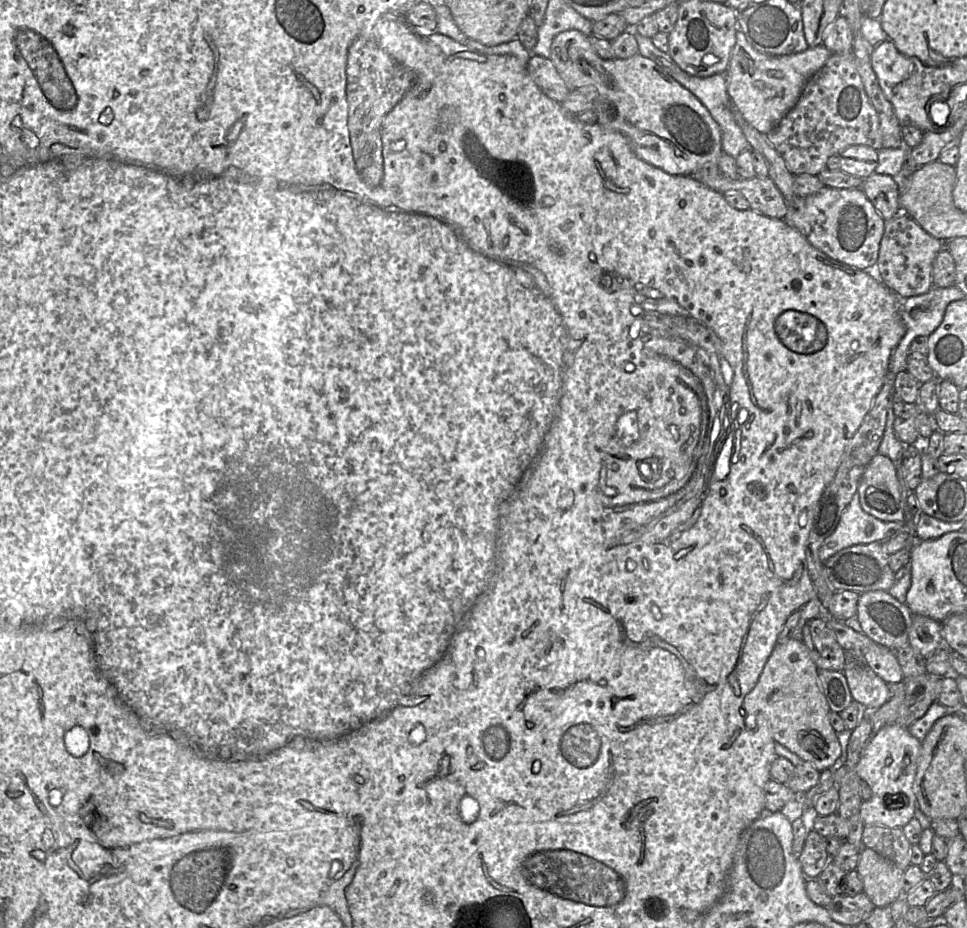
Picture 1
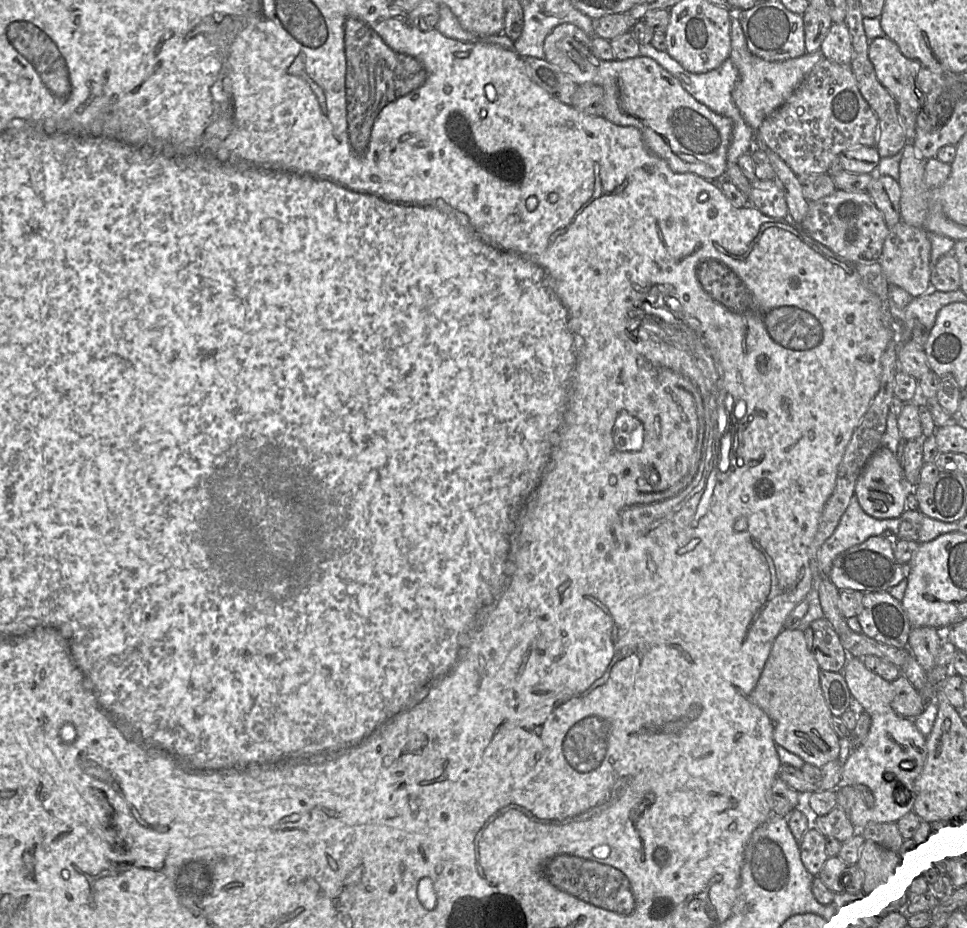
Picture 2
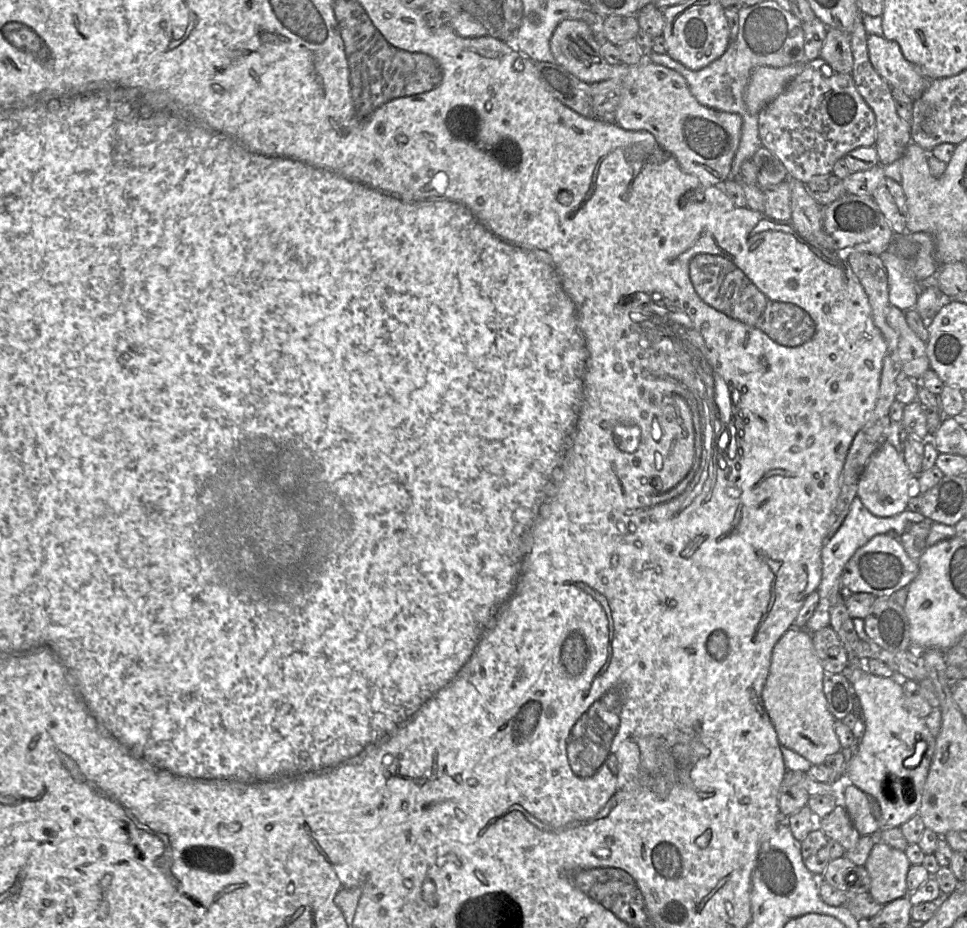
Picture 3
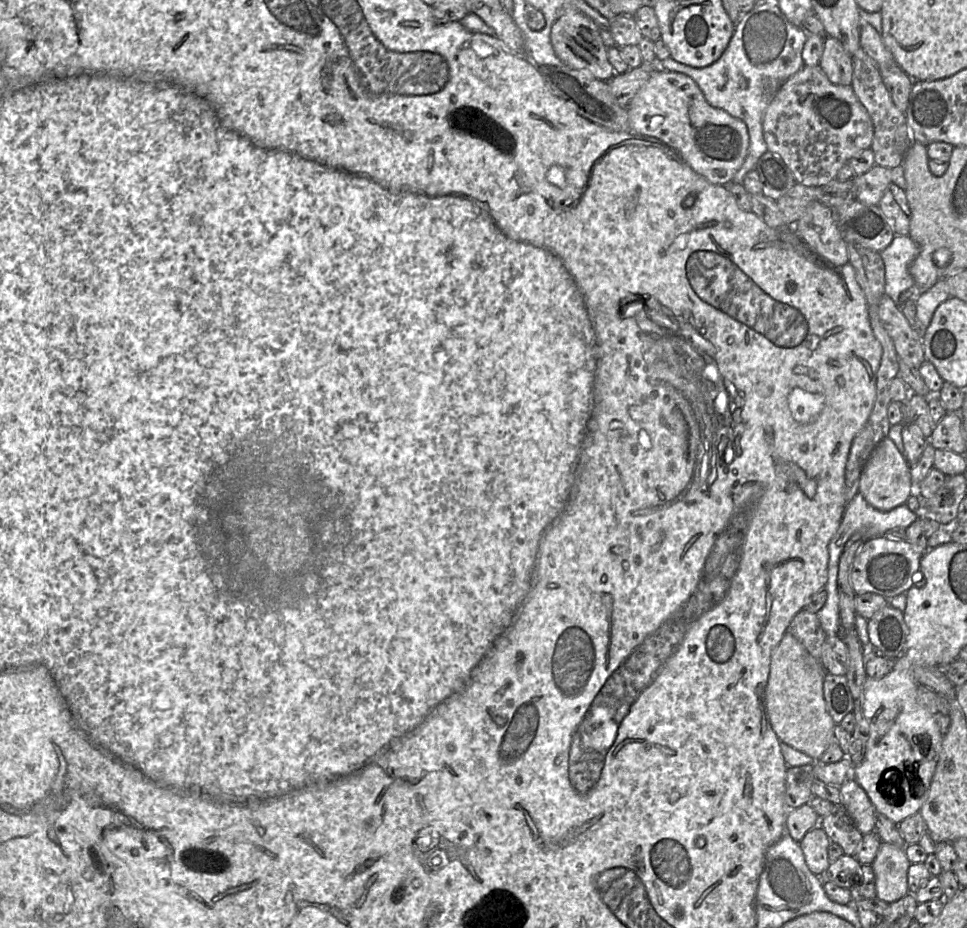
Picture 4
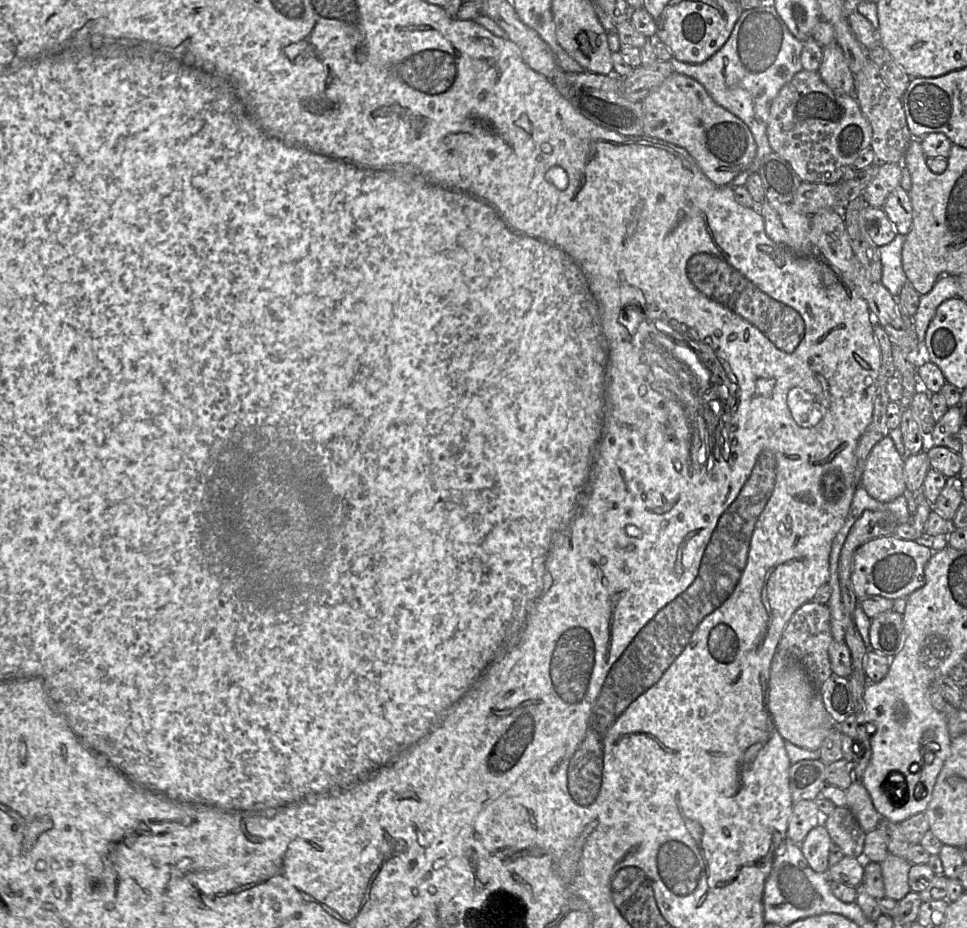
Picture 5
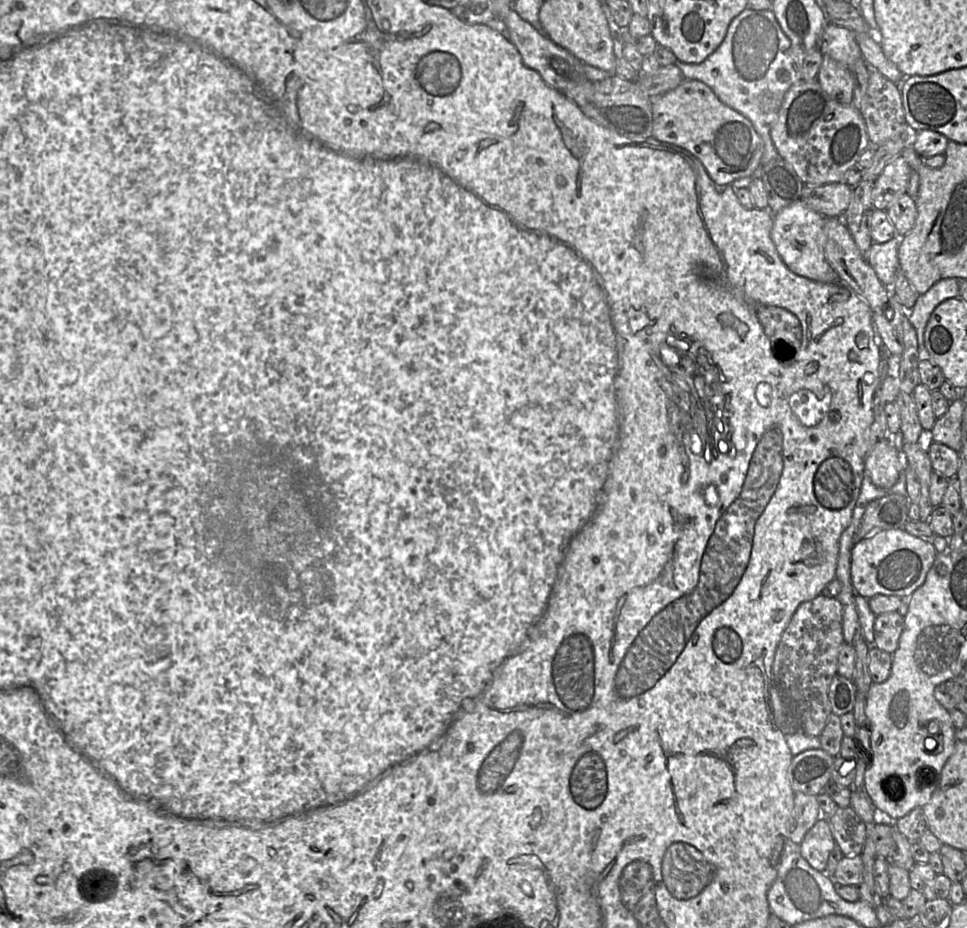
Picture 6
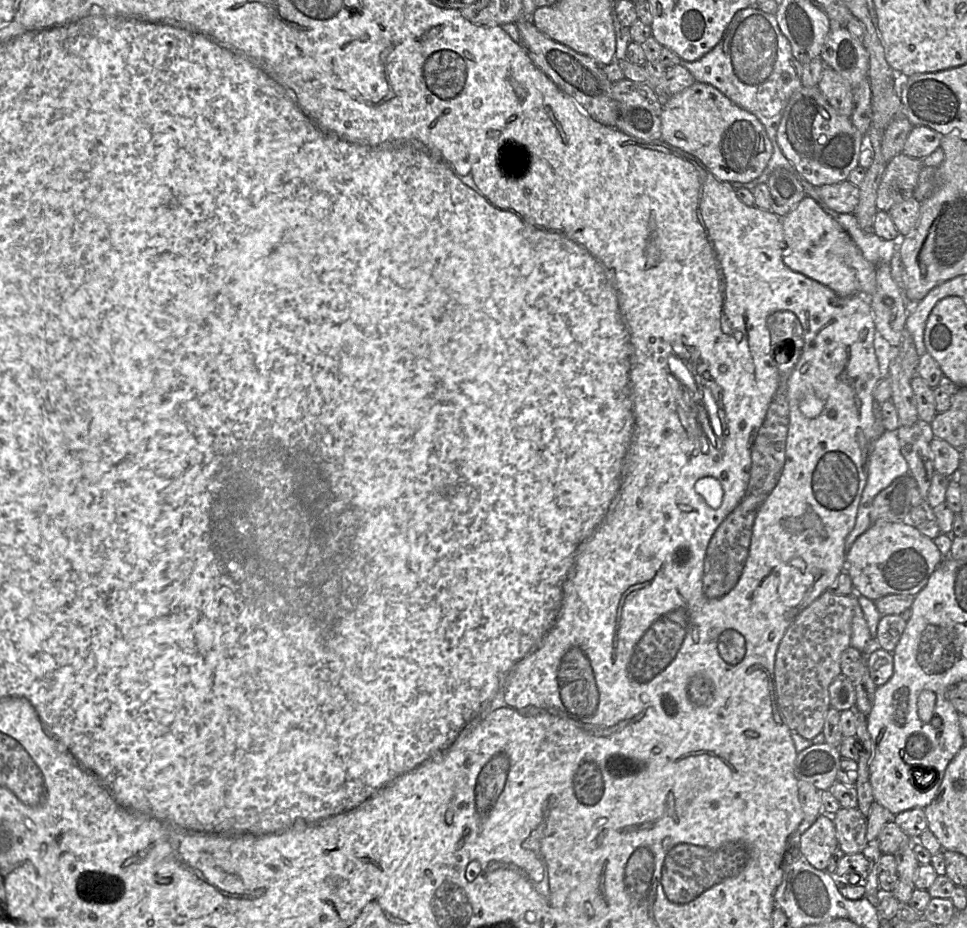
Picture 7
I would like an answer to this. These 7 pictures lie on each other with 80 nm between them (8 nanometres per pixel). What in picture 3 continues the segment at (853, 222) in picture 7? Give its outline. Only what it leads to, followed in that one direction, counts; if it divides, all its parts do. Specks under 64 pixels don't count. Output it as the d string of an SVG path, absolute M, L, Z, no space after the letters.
M926 232L909 233L909 237L918 246L918 253L914 259L903 259L893 252L891 246L879 255L888 275L890 305L904 312L916 307L919 294L928 282L932 282L940 266L935 258L934 239L930 234Z

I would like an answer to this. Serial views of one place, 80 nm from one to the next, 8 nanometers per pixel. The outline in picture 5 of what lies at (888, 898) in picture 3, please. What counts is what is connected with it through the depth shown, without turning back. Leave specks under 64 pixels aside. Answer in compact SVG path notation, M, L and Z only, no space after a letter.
M891 853L880 862L886 897L899 901L911 890L908 883L911 865L907 859Z

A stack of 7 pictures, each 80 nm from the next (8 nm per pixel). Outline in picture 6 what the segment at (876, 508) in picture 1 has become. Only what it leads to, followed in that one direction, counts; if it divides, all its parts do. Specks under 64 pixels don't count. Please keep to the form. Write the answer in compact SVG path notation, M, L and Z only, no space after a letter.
M888 438L877 442L870 449L865 458L865 471L879 488L890 489L896 484L901 473L901 463L897 449Z

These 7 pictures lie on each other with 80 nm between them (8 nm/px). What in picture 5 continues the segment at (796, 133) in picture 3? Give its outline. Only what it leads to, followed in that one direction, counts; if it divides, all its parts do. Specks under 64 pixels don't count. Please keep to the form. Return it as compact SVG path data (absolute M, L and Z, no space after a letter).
M802 69L773 99L770 105L767 137L774 153L790 163L801 181L836 184L841 181L844 167L852 165L862 151L870 148L872 128L854 95L835 92L825 84L818 71Z

